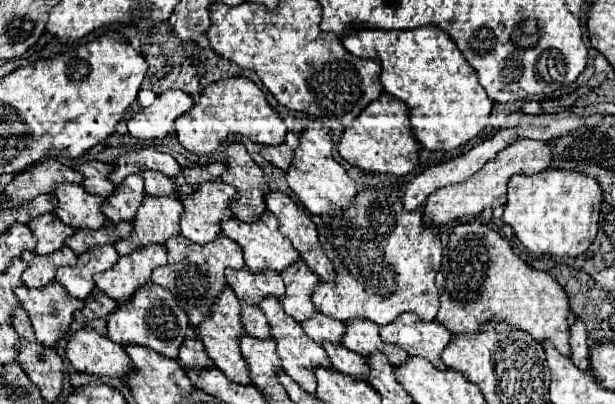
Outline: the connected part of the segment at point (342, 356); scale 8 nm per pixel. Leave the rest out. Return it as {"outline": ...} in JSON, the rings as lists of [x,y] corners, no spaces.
{"outline":[[[324,343],[322,345],[330,357],[330,363],[336,371],[358,379],[358,381],[368,381],[370,377],[370,365],[366,363],[366,359],[358,353],[352,353],[350,349],[342,347],[342,345],[332,345],[332,343]]]}

